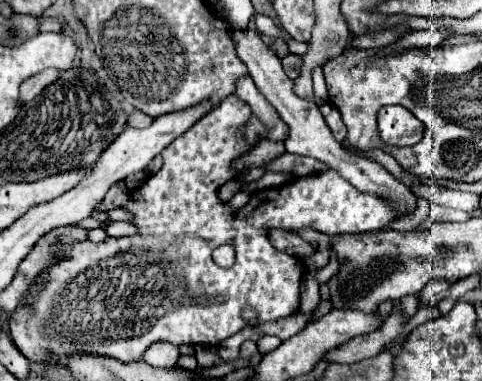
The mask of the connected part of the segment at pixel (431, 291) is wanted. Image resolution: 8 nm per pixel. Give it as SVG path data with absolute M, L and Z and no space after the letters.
M434 279L432 283L428 283L428 285L424 287L424 291L420 293L420 297L422 297L422 301L428 301L428 303L432 305L432 303L442 301L442 299L446 297L448 289L450 289L450 285L448 285L446 281L438 281L438 279Z

